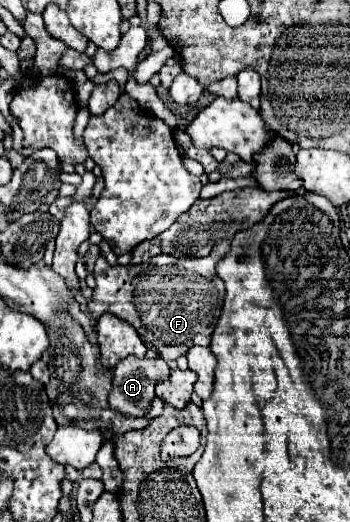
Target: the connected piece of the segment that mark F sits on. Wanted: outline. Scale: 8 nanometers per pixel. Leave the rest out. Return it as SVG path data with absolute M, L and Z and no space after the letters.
M222 238L218 244L214 244L212 252L204 258L176 258L170 254L158 254L152 256L146 264L128 264L128 266L110 266L104 256L96 258L94 264L94 294L88 302L88 312L94 320L98 320L104 312L110 312L118 316L120 320L128 322L136 328L138 336L146 344L146 348L154 350L160 358L166 362L176 360L178 356L184 356L192 346L210 346L210 334L216 328L216 322L220 318L220 308L224 302L224 282L216 274L216 264L230 252L230 240Z

